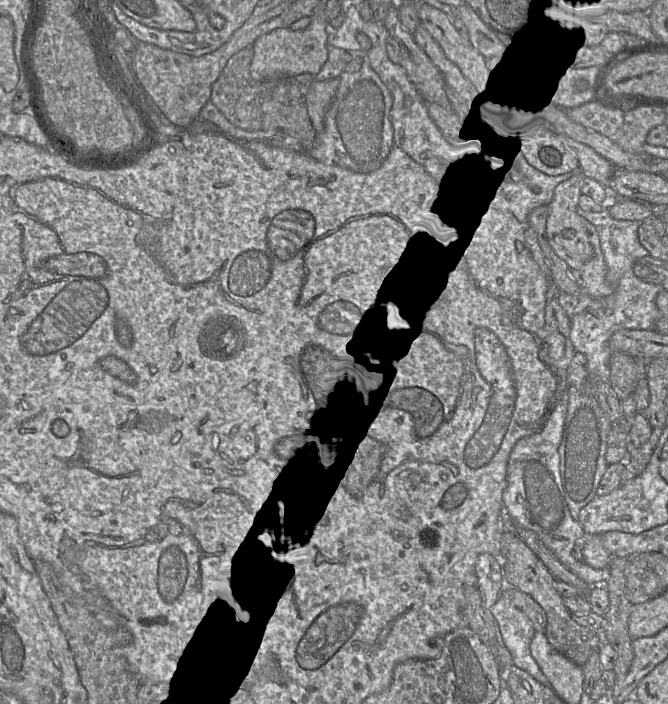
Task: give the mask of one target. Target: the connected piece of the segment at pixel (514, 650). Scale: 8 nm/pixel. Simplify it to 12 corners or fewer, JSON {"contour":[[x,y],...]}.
{"contour":[[501,593],[490,610],[514,664],[551,687],[530,653],[531,620]]}

